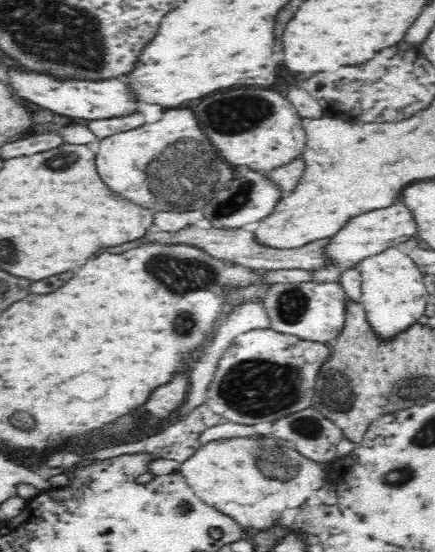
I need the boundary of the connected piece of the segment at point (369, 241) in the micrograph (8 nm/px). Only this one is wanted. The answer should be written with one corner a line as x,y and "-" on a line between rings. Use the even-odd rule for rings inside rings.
401,203
391,205
387,209
375,209
371,213
363,213
359,217
353,217
345,222
345,225
327,239
327,245
323,247
324,264
310,270
311,283
313,284
340,284
340,277
343,271
357,268
361,261
369,257
378,255
389,249
396,247
405,240
416,236
417,226
413,222
411,212
403,209

